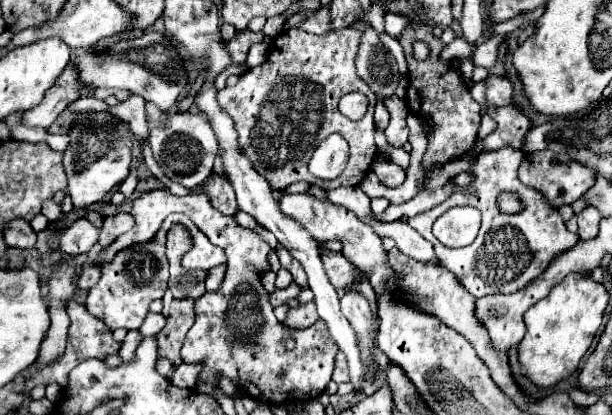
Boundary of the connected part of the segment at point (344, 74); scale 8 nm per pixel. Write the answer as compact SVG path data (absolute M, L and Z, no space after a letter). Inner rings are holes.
M286 28L270 42L268 56L260 66L246 70L236 86L226 86L218 92L220 106L224 106L234 120L240 148L274 190L288 188L298 180L312 182L324 190L358 186L368 174L378 152L374 144L376 94L356 76L354 58L358 44L360 32L354 28L332 30L324 36ZM348 92L362 92L368 96L370 104L362 120L354 122L338 112L338 102ZM332 132L340 132L350 144L350 164L338 178L320 180L308 172L306 162L318 142Z

